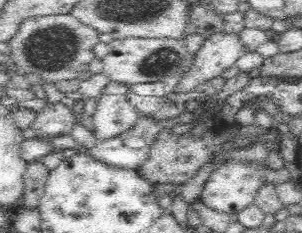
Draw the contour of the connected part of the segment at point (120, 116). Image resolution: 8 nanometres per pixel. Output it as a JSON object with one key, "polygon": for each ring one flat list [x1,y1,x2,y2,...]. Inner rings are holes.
{"polygon":[[102,94,93,114,94,136,107,140,135,126,141,115,126,96]]}

